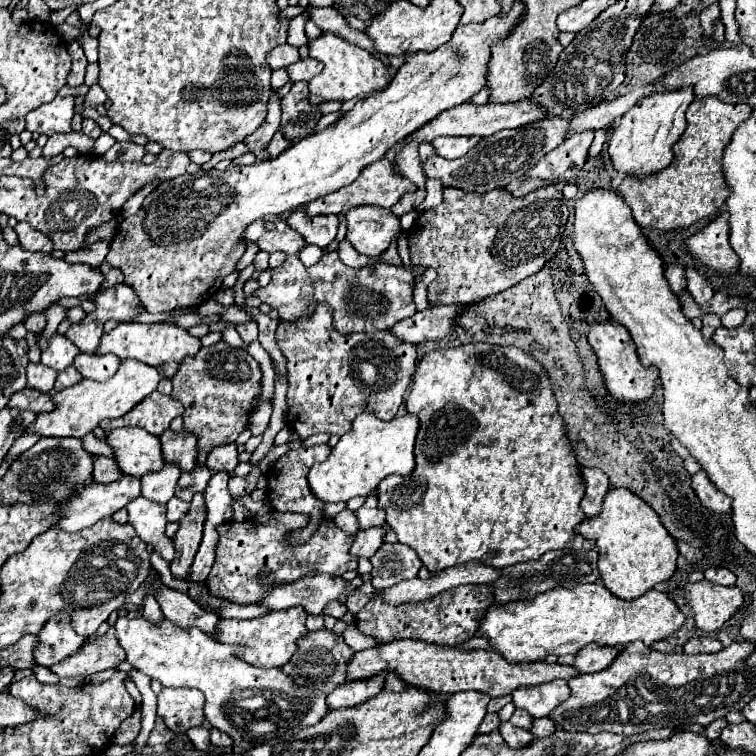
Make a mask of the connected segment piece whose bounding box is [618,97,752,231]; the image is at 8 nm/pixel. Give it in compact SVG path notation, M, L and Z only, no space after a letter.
M716 97L694 99L686 111L688 127L682 139L674 143L672 163L648 179L624 179L618 193L630 205L634 221L644 229L672 231L698 223L716 213L728 199L728 185L722 173L722 151L732 139L734 129L746 121L752 107L746 103L732 105Z

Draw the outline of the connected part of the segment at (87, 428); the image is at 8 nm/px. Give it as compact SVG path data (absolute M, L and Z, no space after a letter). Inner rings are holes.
M128 359L120 365L114 377L110 377L104 383L98 381L80 381L68 389L54 393L56 409L52 413L40 413L38 419L28 427L28 433L40 433L42 437L84 437L90 433L102 419L110 417L122 417L132 407L136 407L144 397L148 397L152 391L156 391L156 385L160 381L160 371L154 367L148 367L146 363L136 363L134 359Z

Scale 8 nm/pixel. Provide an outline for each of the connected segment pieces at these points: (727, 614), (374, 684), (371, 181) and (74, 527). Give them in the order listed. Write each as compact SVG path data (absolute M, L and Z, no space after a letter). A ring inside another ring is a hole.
M706 579L698 583L684 583L686 603L694 611L694 619L698 629L710 633L716 631L728 621L736 609L742 605L742 591L738 587L724 587L710 583Z
M386 673L366 679L366 681L348 681L344 685L338 685L328 695L328 709L356 707L356 705L376 697L376 693L380 693L380 689L384 687L384 677L386 677Z
M380 159L376 163L370 163L368 169L360 171L360 177L354 183L342 187L340 191L334 191L320 199L314 199L312 203L304 205L304 211L310 217L314 217L314 215L346 215L350 211L350 207L358 207L358 205L376 205L376 207L390 209L404 193L412 193L412 191L416 191L416 187L408 179L402 179L394 171L394 163L388 159Z
M122 477L108 485L90 483L70 501L64 509L66 513L62 513L62 519L54 527L64 531L80 531L104 517L114 515L140 495L140 477Z

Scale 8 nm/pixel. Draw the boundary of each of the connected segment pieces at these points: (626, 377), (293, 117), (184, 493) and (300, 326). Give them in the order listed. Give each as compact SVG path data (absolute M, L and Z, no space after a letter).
M606 321L606 323L596 323L588 331L588 341L594 347L598 355L598 365L600 371L604 373L606 389L612 393L614 399L618 401L644 401L654 393L654 383L658 379L656 367L644 367L638 359L636 345L630 337L630 333L616 321Z
M298 81L292 85L290 93L282 97L282 125L280 133L288 139L302 139L312 133L316 123L322 117L322 111L318 105L312 105L308 101L308 85L306 81Z
M196 467L196 471L184 471L178 479L178 485L176 485L176 495L178 499L184 499L184 501L190 501L194 493L202 493L208 485L208 479L212 477L214 473L208 469L208 467Z
M322 303L316 311L304 319L292 323L280 323L276 329L276 343L282 355L288 361L288 427L294 429L300 439L308 439L316 433L330 433L330 435L344 435L352 429L352 421L356 415L370 411L376 417L390 421L394 419L404 391L414 375L416 369L416 347L412 343L404 343L396 339L390 331L376 331L376 333L338 333L332 325L332 309Z

